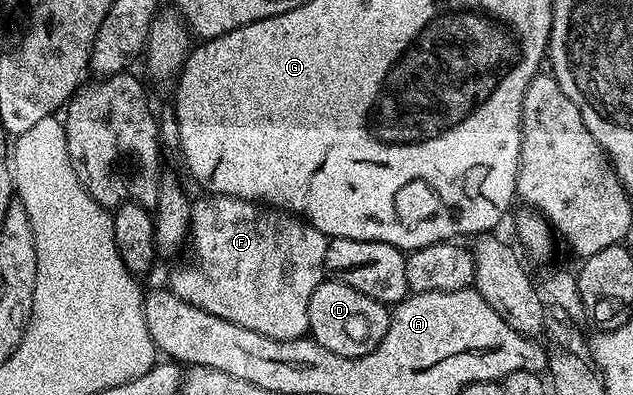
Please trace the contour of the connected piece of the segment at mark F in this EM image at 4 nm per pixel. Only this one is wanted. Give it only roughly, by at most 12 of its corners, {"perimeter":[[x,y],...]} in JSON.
{"perimeter":[[244,198],[191,204],[181,300],[279,342],[309,331],[327,235]]}

